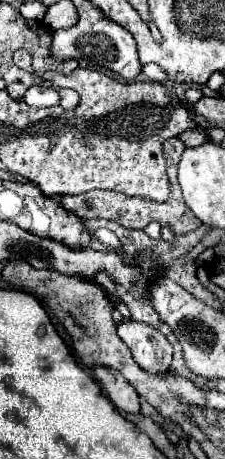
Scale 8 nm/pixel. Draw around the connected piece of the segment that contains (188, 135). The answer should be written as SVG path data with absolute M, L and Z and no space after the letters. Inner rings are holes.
M188 129L188 131L180 133L178 139L180 139L186 147L198 147L198 145L202 145L202 143L208 141L208 135L206 135L204 131L200 131L200 129Z

